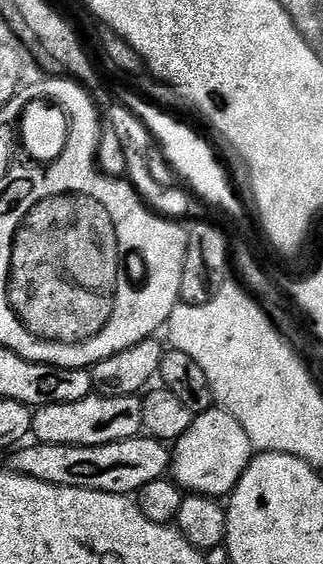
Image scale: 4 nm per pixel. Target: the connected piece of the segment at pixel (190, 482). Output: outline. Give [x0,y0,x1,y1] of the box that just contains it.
[171,406,255,498]

